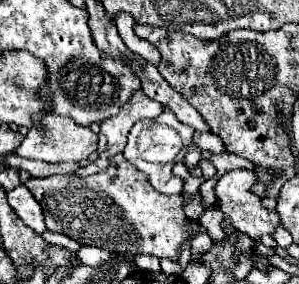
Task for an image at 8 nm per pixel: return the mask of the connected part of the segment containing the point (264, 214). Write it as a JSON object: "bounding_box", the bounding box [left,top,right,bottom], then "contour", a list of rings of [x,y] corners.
{"bounding_box":[216,170,282,240],"contour":[[[232,170],[232,172],[226,172],[218,180],[218,184],[216,184],[216,198],[222,202],[222,210],[226,212],[226,216],[230,218],[232,226],[238,232],[242,232],[242,234],[246,234],[246,236],[250,236],[254,240],[260,240],[266,234],[274,236],[274,232],[282,224],[282,220],[278,218],[276,210],[264,208],[262,198],[252,192],[252,186],[256,182],[258,182],[258,178],[256,178],[256,174],[252,170]]]}

